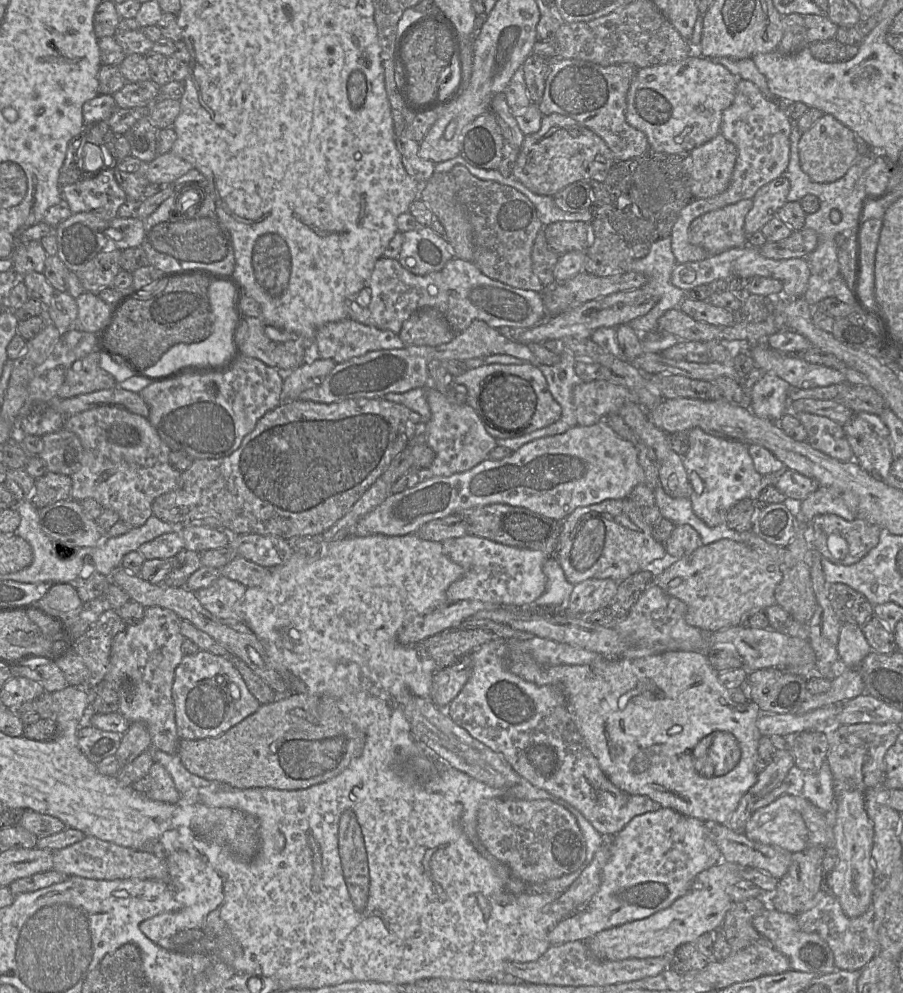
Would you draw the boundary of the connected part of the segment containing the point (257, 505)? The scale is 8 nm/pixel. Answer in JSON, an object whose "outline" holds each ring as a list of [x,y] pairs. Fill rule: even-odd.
{"outline":[[[381,397],[354,398],[333,403],[320,403],[300,399],[282,401],[258,420],[253,431],[244,437],[240,447],[229,456],[218,459],[193,460],[190,467],[181,472],[179,486],[173,491],[160,495],[153,501],[152,515],[174,526],[188,526],[193,520],[215,518],[231,535],[273,535],[286,540],[295,537],[315,536],[328,530],[351,509],[357,500],[380,478],[393,459],[410,445],[421,430],[421,427],[421,417],[417,412],[402,404],[384,400]]]}

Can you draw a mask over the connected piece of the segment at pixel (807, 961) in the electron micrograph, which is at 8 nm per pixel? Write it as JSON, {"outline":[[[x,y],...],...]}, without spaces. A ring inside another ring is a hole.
{"outline":[[[765,901],[765,909],[753,919],[753,926],[762,938],[768,940],[772,946],[785,955],[790,961],[791,970],[813,973],[817,976],[835,972],[834,955],[827,944],[817,933],[803,932],[794,915],[774,910]]]}

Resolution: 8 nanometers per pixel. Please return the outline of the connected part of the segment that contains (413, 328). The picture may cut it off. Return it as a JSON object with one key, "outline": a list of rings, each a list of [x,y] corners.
{"outline":[[[435,308],[414,312],[402,325],[399,337],[406,346],[439,346],[455,337],[445,316]]]}

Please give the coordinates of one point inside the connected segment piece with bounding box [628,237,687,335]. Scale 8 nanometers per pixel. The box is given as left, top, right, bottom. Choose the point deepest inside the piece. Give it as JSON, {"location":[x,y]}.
{"location":[658,265]}

